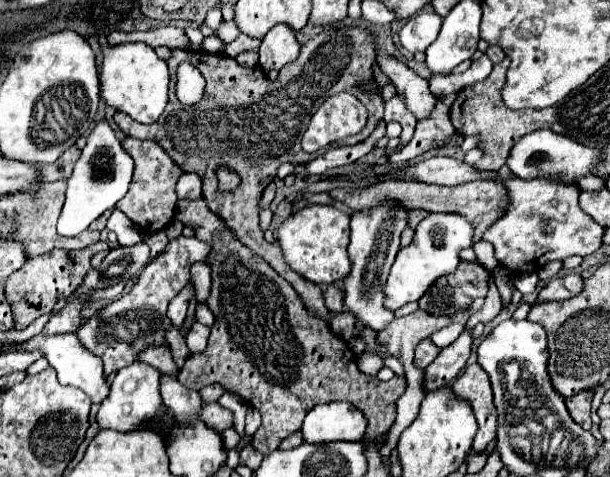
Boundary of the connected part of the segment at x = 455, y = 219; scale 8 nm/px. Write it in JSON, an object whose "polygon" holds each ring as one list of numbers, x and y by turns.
{"polygon":[[430,212,414,232,414,240,410,246,400,248,398,256,392,264,388,284,384,288,388,308,398,310,400,306,420,300,426,290,444,274,456,272,458,264,462,262,460,252,472,246,474,226,460,214,448,214,448,212]]}

